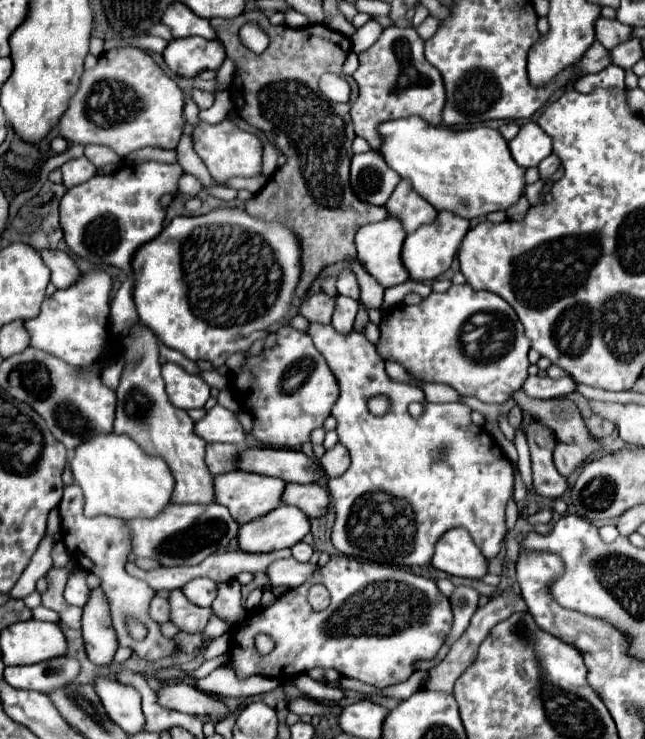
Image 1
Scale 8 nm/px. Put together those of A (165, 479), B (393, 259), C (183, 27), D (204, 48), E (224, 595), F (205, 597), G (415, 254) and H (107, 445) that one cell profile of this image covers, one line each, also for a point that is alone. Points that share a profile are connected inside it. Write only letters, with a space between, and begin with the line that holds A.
A H
B
C
D
E
F
G

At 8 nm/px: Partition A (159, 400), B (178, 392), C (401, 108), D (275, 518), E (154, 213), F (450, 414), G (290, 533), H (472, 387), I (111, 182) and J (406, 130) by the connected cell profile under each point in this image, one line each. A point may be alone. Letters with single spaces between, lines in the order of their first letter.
A
B
C
D G
E I
F
H
J

